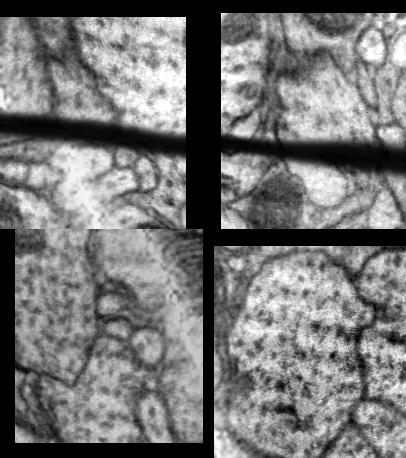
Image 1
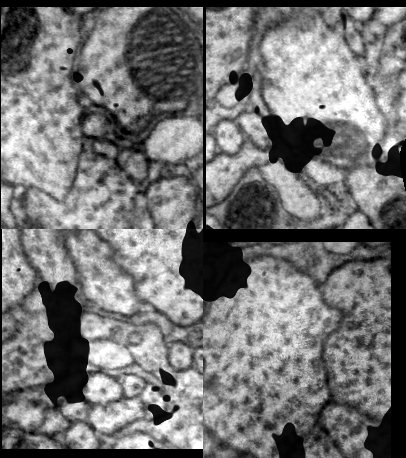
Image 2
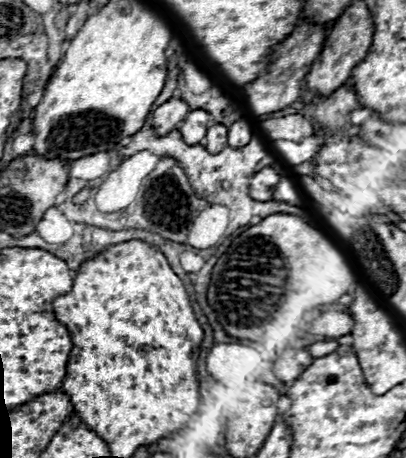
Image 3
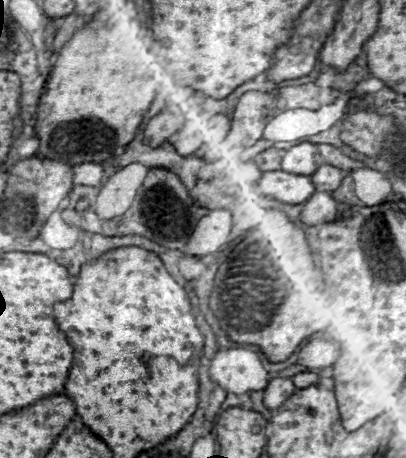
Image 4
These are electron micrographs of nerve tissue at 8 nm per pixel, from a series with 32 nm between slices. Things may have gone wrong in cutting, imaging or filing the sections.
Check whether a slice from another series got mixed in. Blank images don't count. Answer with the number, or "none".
none

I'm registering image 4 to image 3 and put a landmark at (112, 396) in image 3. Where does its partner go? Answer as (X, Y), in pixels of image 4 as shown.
(114, 402)

